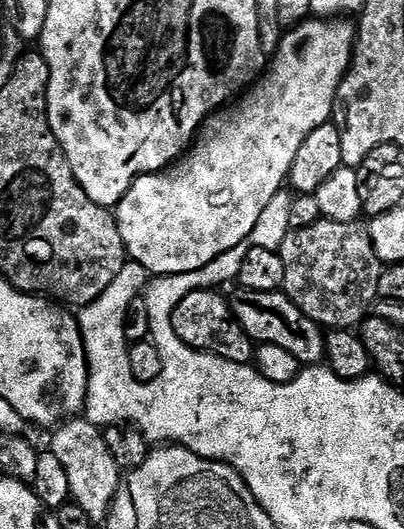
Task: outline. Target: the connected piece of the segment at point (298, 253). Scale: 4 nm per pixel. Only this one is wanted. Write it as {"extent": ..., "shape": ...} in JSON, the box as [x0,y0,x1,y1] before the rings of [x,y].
{"extent":[280,217,383,329],"shape":[[[323,217],[315,225],[307,225],[307,229],[290,231],[283,241],[280,253],[285,296],[299,305],[299,309],[303,309],[303,313],[307,313],[311,321],[315,321],[323,329],[360,328],[371,308],[378,302],[379,277],[383,270],[383,264],[377,258],[375,245],[369,236],[369,228],[364,222],[344,223]]]}

